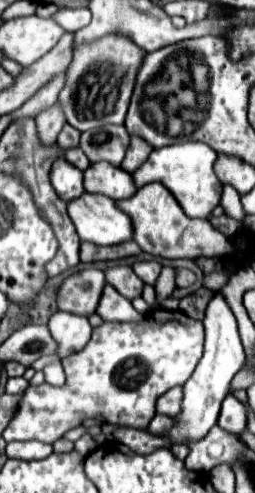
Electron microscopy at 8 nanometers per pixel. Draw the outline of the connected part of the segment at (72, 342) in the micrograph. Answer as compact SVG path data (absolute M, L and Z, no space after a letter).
M56 311L50 317L48 329L58 343L60 357L68 357L80 351L90 341L92 335L92 325L88 323L88 317L76 313L64 313L64 311Z

